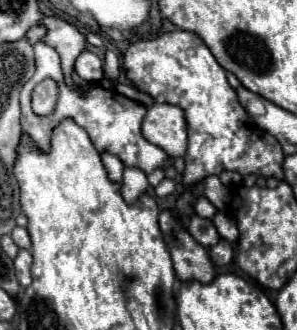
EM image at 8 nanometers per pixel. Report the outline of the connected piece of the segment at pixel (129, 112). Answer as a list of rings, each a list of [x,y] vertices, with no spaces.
[[[34,43],[32,45],[36,49],[36,73],[34,77],[24,85],[24,91],[20,93],[20,107],[21,107],[21,126],[24,133],[28,133],[34,143],[40,147],[40,149],[48,149],[48,141],[50,141],[50,133],[52,129],[66,117],[72,117],[80,127],[84,127],[94,143],[94,147],[102,153],[102,151],[110,151],[114,155],[118,155],[126,167],[134,165],[138,169],[142,169],[144,173],[150,173],[154,171],[156,167],[168,167],[170,165],[170,157],[156,145],[148,143],[142,133],[140,133],[140,127],[142,127],[142,119],[146,115],[146,107],[138,101],[132,101],[120,93],[114,93],[114,91],[108,91],[100,85],[88,85],[86,87],[86,95],[80,95],[72,89],[66,87],[64,79],[58,83],[60,87],[60,103],[56,103],[56,109],[52,115],[46,115],[46,117],[38,117],[32,107],[30,107],[30,99],[32,99],[32,91],[34,91],[34,81],[42,81],[50,75],[62,75],[62,69],[60,69],[60,57],[58,53],[44,45],[44,43]]]

